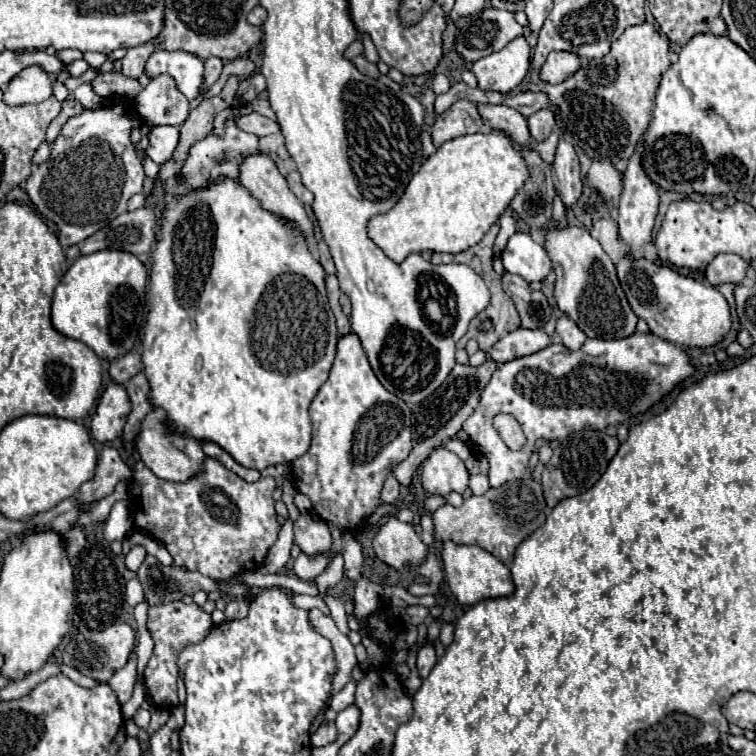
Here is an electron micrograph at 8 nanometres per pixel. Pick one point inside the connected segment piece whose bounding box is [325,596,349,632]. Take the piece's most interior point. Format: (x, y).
(336, 606)

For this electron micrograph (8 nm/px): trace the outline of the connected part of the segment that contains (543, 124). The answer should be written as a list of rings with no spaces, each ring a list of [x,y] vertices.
[[[539,110],[527,118],[527,124],[529,124],[531,138],[535,142],[543,142],[543,140],[547,140],[551,128],[555,126],[555,118],[553,118],[551,110]]]

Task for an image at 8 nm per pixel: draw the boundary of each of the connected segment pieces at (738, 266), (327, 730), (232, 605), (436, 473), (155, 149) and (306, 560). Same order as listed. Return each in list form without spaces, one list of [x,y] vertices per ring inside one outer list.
[[[719,254],[715,256],[715,260],[707,266],[705,270],[705,278],[709,280],[709,284],[717,286],[721,282],[731,282],[731,284],[741,284],[745,278],[749,262],[743,260],[741,256],[735,254]]]
[[[321,724],[321,726],[311,734],[313,746],[327,746],[327,744],[335,742],[335,738],[337,738],[337,728],[335,728],[335,724]]]
[[[235,598],[227,604],[225,616],[227,616],[227,620],[241,620],[247,616],[247,612],[249,612],[249,604],[243,598]]]
[[[437,448],[423,462],[421,482],[425,492],[447,496],[449,492],[463,494],[469,486],[469,472],[461,458],[447,448]]]
[[[171,126],[151,128],[147,156],[153,162],[163,164],[163,162],[167,162],[171,158],[173,150],[177,148],[177,142],[179,142],[179,130],[177,128],[171,128]]]
[[[299,554],[299,558],[293,564],[295,574],[305,580],[311,582],[315,580],[329,564],[329,556],[327,554],[315,554],[315,556],[307,556],[307,554]]]

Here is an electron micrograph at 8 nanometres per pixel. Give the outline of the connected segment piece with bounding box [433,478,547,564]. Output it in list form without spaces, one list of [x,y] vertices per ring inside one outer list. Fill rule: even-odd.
[[[533,478],[511,480],[499,488],[489,488],[481,496],[469,496],[459,508],[445,504],[433,512],[433,534],[435,540],[453,540],[455,544],[475,544],[493,556],[501,558],[505,564],[513,560],[515,548],[529,538],[539,526],[545,524],[545,498],[541,484]]]

